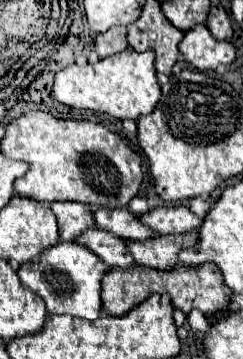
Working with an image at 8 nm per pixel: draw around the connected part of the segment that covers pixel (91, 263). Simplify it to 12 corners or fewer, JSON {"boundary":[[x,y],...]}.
{"boundary":[[56,243],[18,269],[48,315],[98,319],[108,267]]}

